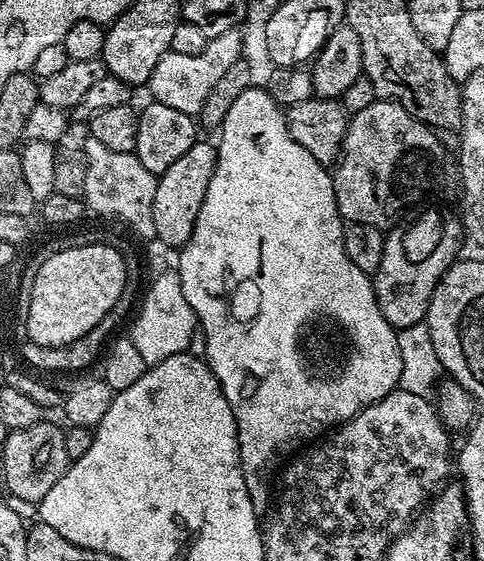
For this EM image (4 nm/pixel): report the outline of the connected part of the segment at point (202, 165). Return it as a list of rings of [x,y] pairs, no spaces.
[[[199,138],[193,146],[189,146],[189,150],[185,150],[185,154],[181,154],[181,158],[177,158],[177,162],[173,162],[173,166],[169,166],[169,170],[158,177],[157,194],[153,198],[153,226],[158,243],[168,244],[174,250],[182,249],[183,245],[189,243],[218,157],[218,147],[214,143],[206,144],[203,138]]]

